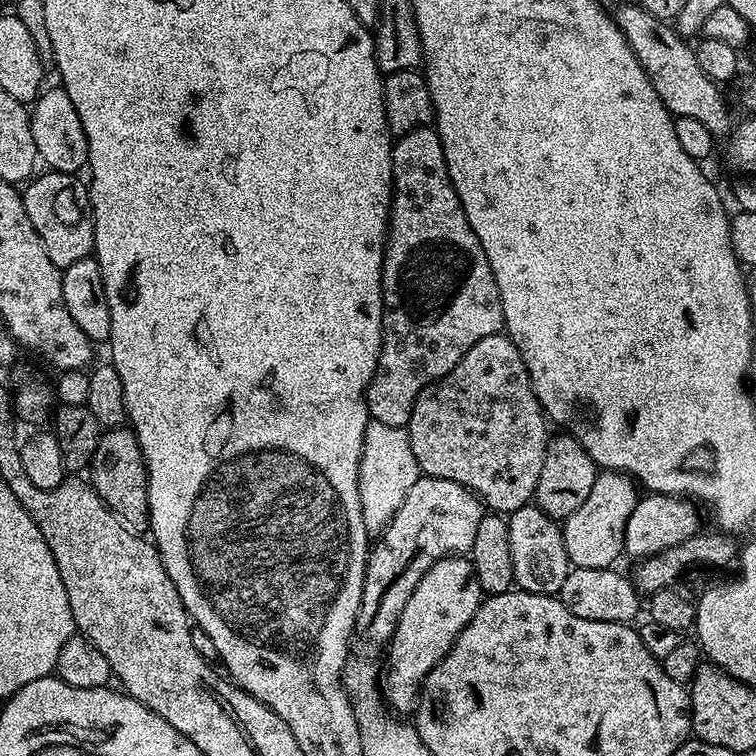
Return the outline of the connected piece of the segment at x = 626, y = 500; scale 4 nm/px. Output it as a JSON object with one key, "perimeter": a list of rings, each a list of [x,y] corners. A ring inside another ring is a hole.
{"perimeter":[[[601,471],[596,477],[596,481],[586,498],[586,502],[582,502],[582,506],[578,506],[578,510],[574,510],[574,514],[563,517],[562,527],[564,530],[564,541],[566,542],[566,554],[568,555],[569,565],[572,568],[613,567],[617,563],[615,560],[619,556],[622,556],[624,552],[626,522],[630,518],[630,514],[634,510],[637,501],[638,488],[634,483],[633,477],[627,476],[625,472]]]}

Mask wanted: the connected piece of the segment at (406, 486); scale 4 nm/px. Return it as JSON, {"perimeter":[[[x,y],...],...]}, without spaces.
{"perimeter":[[[377,420],[368,423],[364,434],[364,453],[358,470],[358,486],[364,522],[369,533],[383,533],[385,526],[394,518],[398,506],[402,506],[406,490],[410,490],[410,486],[414,486],[421,475],[414,450],[410,450],[410,438],[404,428],[382,426],[382,422]]]}

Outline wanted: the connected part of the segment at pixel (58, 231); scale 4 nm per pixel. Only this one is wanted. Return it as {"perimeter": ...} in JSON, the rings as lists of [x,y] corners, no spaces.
{"perimeter":[[[44,170],[38,176],[27,181],[28,189],[23,189],[22,195],[26,218],[30,218],[30,226],[34,226],[38,238],[42,238],[42,246],[50,262],[63,270],[74,266],[74,262],[89,259],[96,247],[96,239],[85,181],[80,181],[81,177],[71,172]]]}

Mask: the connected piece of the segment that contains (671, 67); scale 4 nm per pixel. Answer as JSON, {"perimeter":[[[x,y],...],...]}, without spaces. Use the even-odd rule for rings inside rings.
{"perimeter":[[[624,8],[620,13],[615,13],[614,19],[630,50],[634,50],[642,70],[650,78],[658,98],[662,98],[673,117],[695,118],[697,122],[702,122],[702,126],[706,126],[706,130],[710,130],[713,136],[727,137],[734,127],[734,119],[732,120],[728,113],[728,104],[720,93],[721,85],[711,80],[706,70],[702,70],[702,66],[698,66],[695,47],[681,36],[669,21],[660,20],[645,8]]]}

